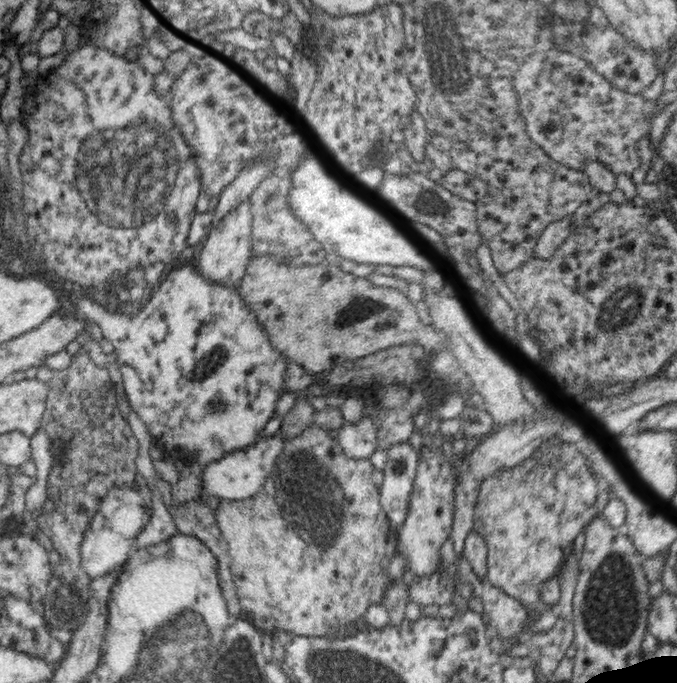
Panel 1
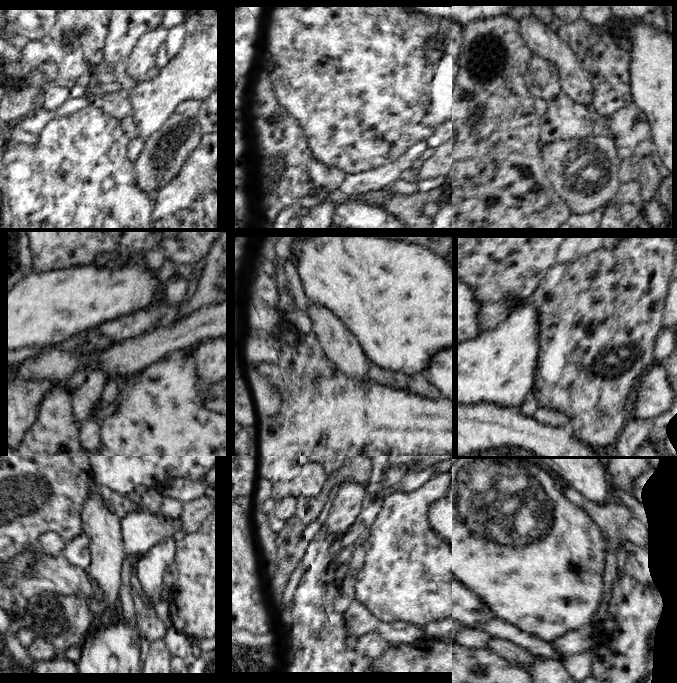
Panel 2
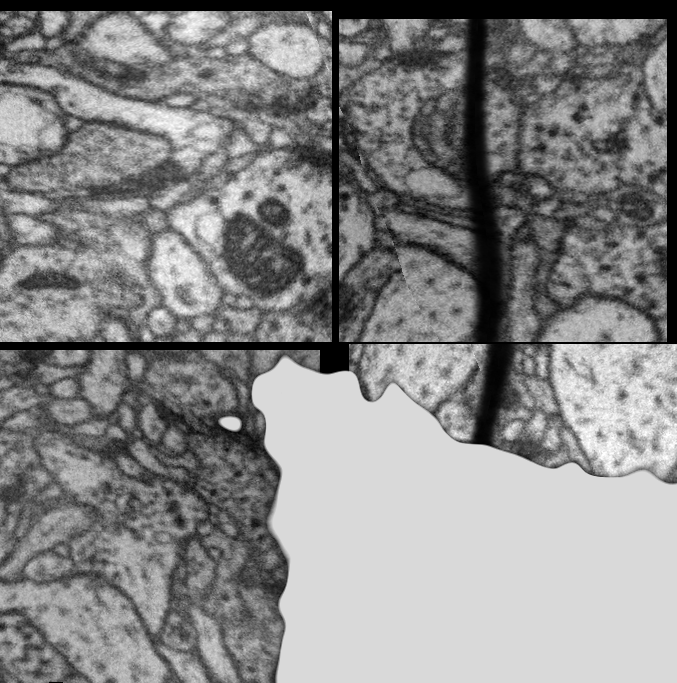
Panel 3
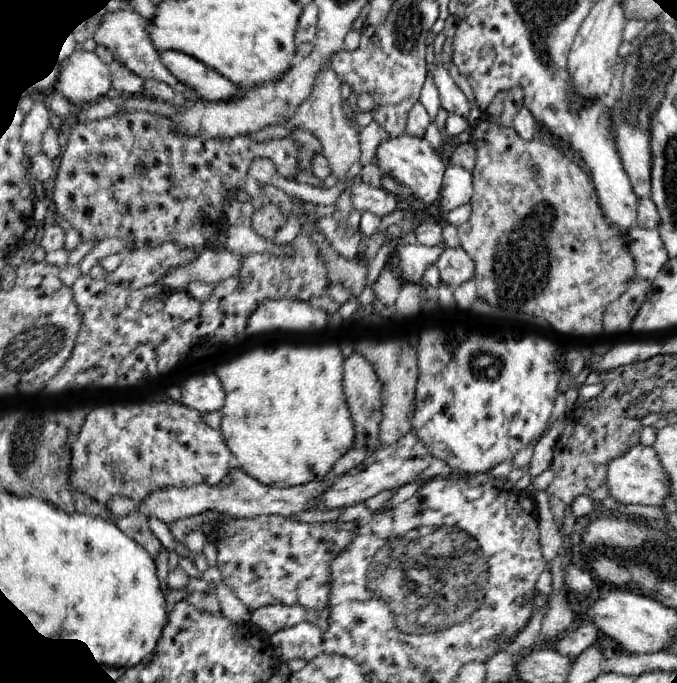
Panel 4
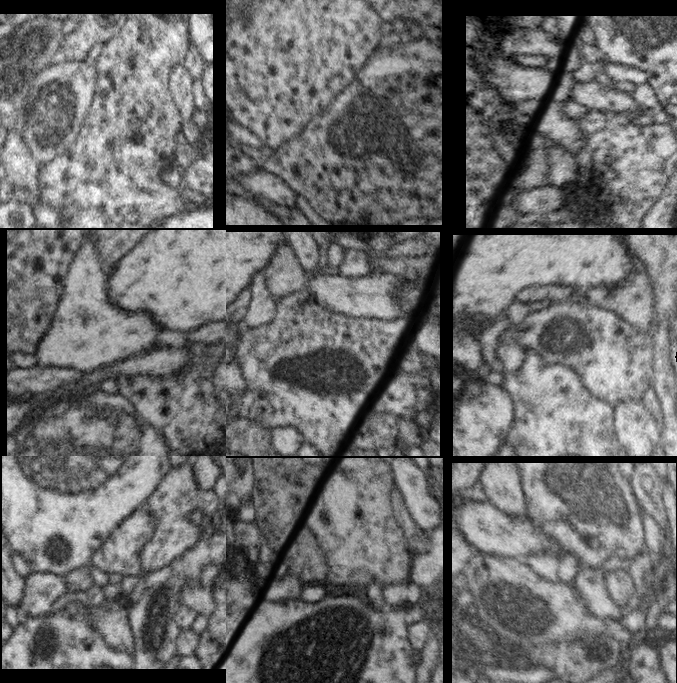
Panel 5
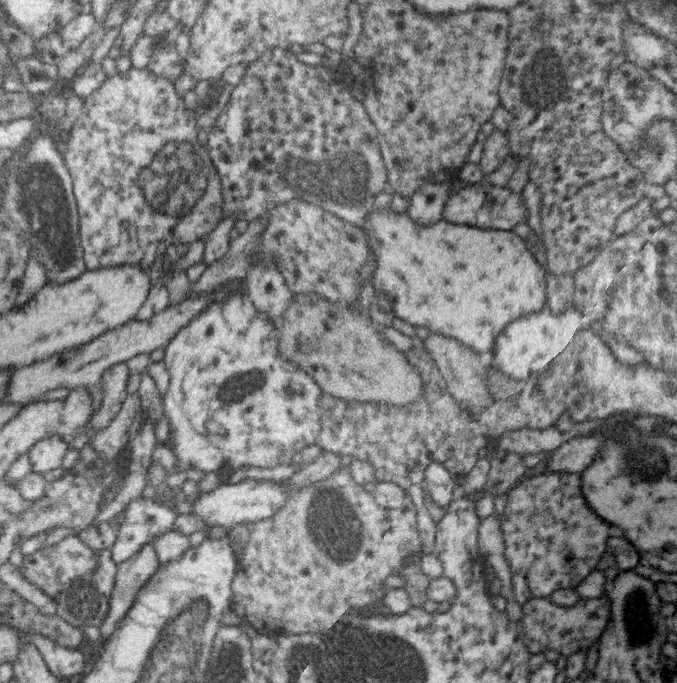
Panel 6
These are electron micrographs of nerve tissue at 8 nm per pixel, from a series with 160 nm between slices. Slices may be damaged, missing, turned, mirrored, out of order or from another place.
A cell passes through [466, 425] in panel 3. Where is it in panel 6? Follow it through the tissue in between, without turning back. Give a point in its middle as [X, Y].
[427, 207]

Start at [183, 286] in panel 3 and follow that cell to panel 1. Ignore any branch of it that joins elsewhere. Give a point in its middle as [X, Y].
[242, 473]

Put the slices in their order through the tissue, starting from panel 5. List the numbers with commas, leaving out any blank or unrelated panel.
5, 2, 6, 1, 4, 3

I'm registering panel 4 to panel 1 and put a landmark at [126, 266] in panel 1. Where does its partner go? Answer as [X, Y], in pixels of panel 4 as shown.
[489, 515]

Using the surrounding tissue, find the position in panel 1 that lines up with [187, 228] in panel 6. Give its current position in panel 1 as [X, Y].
[141, 223]

